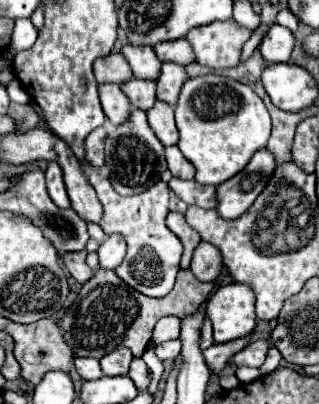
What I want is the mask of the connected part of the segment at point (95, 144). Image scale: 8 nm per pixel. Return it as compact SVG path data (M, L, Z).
M101 126L101 128L93 130L85 140L85 160L95 168L101 168L103 162L105 162L105 154L103 154L105 138L107 138L107 132Z

